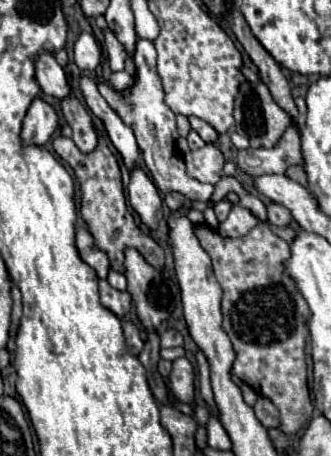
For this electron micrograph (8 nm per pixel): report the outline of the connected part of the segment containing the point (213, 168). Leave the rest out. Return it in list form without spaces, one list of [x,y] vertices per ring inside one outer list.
[[[206,144],[184,156],[186,170],[198,182],[218,182],[222,178],[224,154],[216,144]]]

